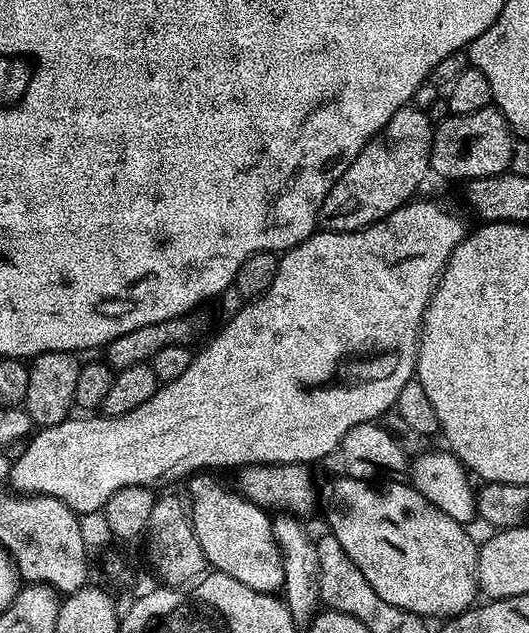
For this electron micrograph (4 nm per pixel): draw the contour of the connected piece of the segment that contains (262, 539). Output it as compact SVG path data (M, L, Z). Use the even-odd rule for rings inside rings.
M204 477L189 478L187 483L189 482L189 493L196 498L190 503L194 533L197 534L198 542L202 545L202 552L205 553L209 564L222 574L242 581L242 585L250 585L250 589L265 593L279 592L284 586L284 559L280 555L272 532L272 519L269 512L263 507L254 505L235 490L226 491L212 480L200 478Z

